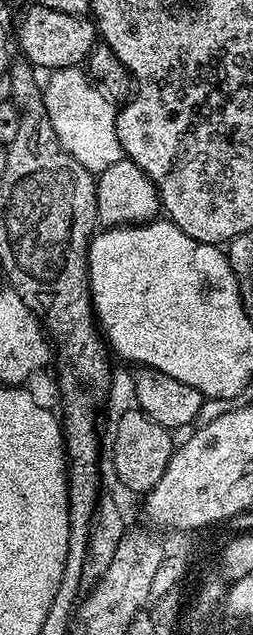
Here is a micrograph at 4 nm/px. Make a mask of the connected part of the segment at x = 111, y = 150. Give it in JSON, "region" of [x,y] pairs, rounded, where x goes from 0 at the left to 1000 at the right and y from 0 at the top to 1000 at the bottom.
{"region":[[[320,106],[217,107],[174,126],[166,159],[182,164],[182,178],[221,205],[221,217],[245,225],[245,235],[316,261],[375,274],[427,268],[458,255],[490,250],[482,231],[458,211],[466,178],[455,159],[375,139],[352,118]]]}

